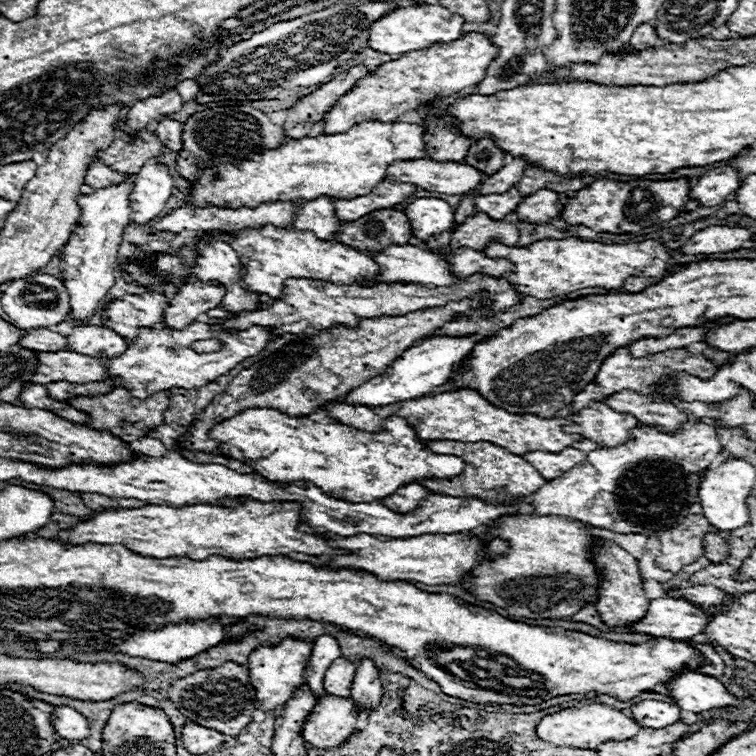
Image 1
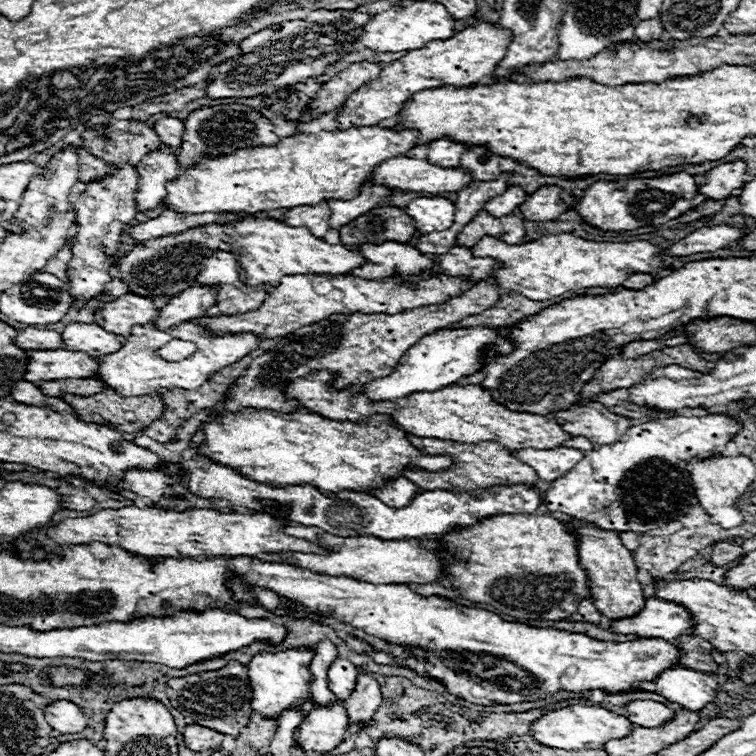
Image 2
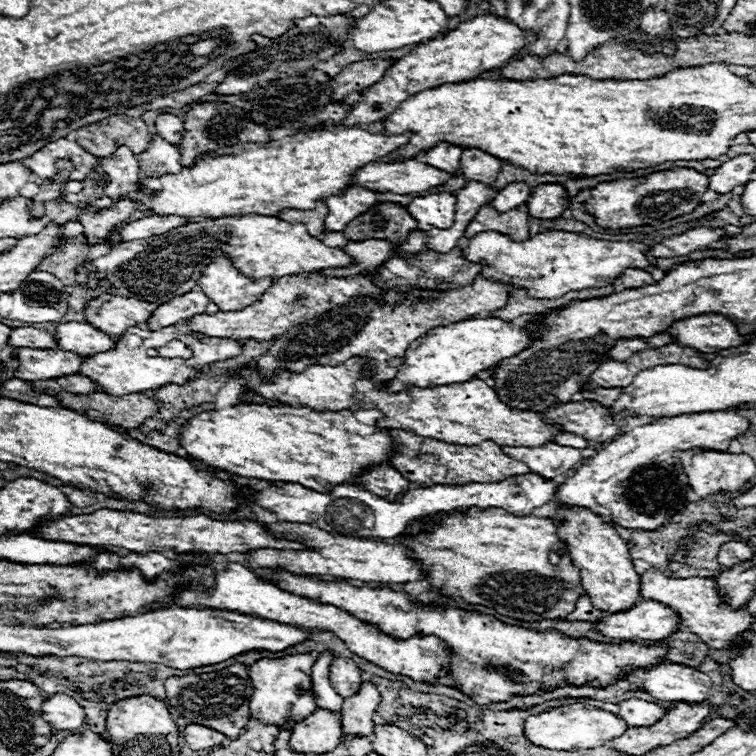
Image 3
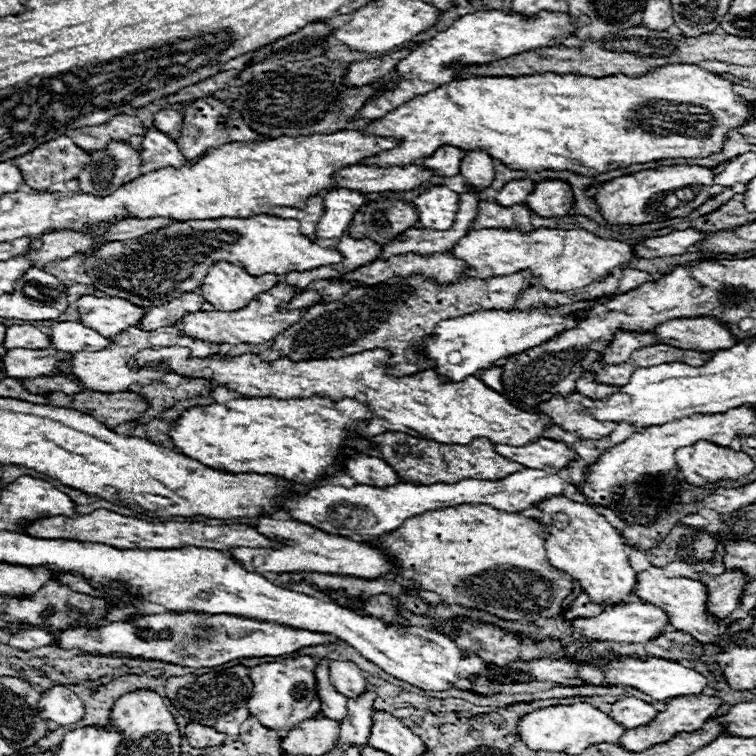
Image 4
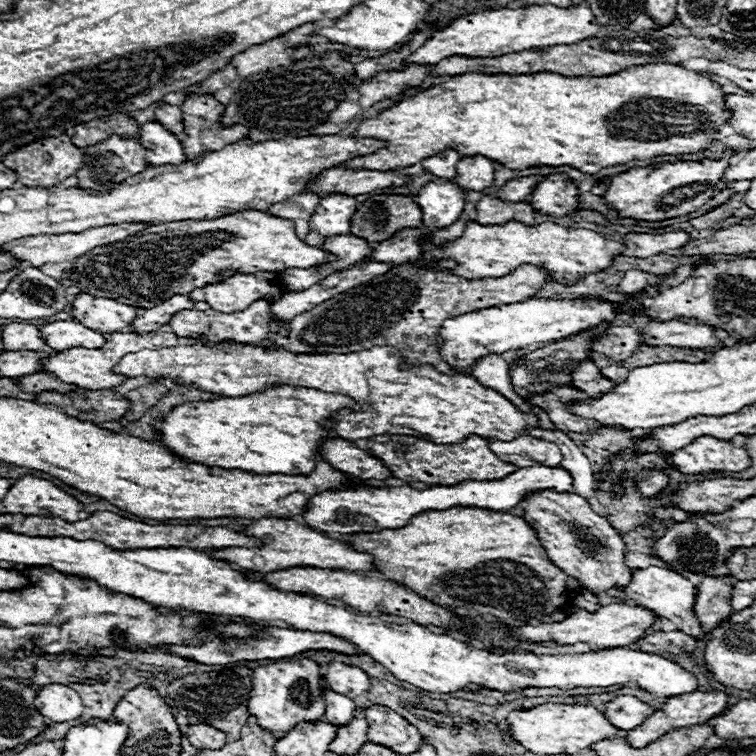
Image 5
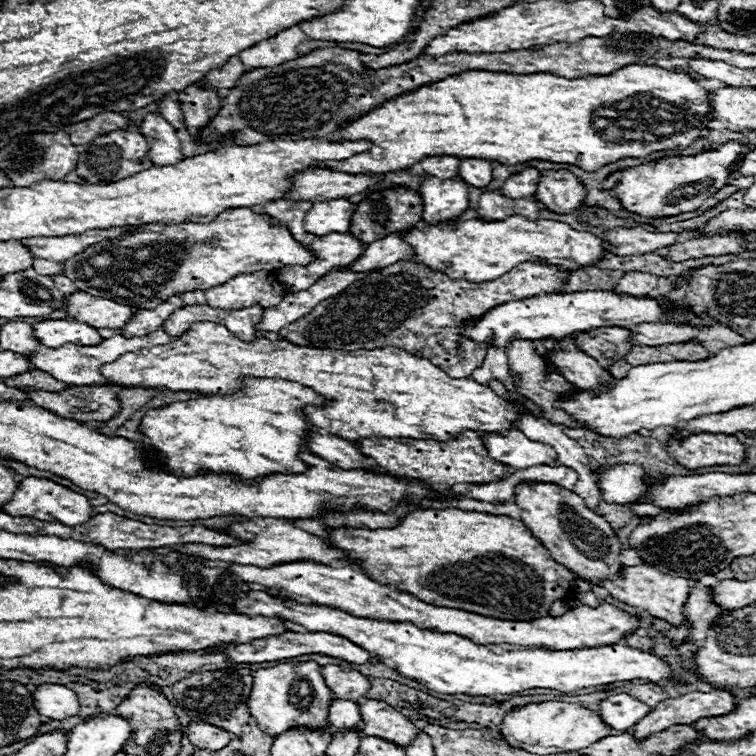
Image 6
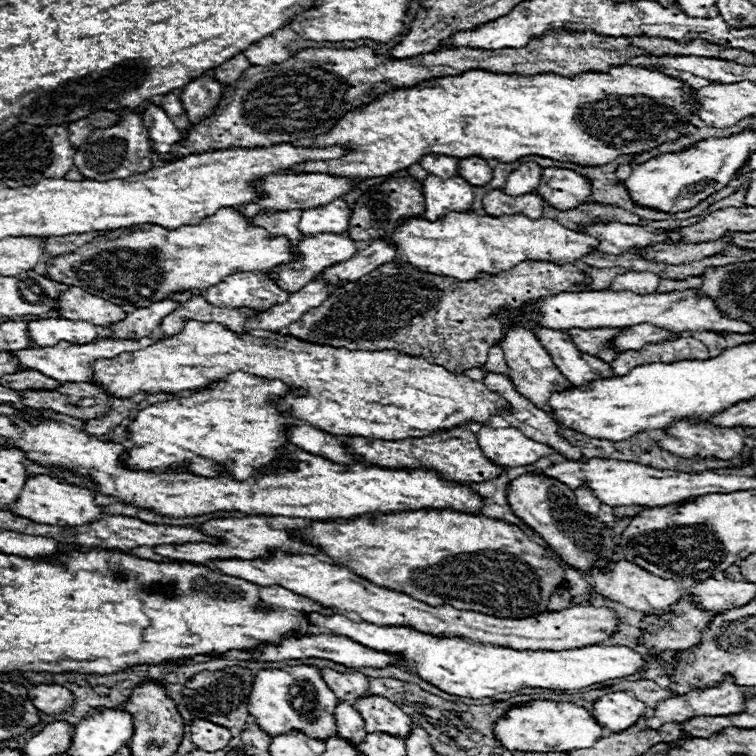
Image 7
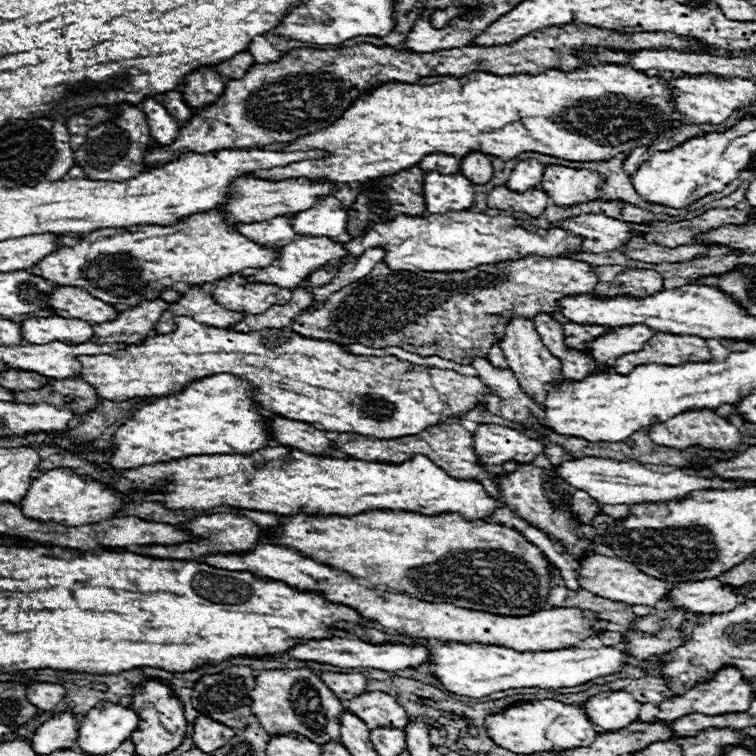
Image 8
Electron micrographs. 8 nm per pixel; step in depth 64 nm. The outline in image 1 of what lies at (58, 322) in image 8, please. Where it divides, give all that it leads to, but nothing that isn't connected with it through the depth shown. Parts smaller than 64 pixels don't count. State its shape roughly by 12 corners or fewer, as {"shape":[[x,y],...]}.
{"shape":[[74,326],[70,350],[112,358],[126,340],[104,326]]}

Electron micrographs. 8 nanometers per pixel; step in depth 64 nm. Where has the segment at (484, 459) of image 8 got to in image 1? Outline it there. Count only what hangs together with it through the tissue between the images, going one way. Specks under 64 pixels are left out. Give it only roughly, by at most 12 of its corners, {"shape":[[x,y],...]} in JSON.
{"shape":[[568,448],[562,452],[528,452],[526,462],[544,478],[560,478],[586,452]]}

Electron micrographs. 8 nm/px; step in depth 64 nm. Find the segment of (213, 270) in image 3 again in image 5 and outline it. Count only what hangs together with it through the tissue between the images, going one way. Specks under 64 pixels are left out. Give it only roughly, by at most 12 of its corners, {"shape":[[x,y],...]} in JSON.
{"shape":[[240,274],[204,288],[218,312],[282,298],[278,274]]}

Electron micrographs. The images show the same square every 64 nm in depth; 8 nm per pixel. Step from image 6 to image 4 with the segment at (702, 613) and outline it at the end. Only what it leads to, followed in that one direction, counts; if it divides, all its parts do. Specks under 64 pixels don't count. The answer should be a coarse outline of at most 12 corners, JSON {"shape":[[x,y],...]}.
{"shape":[[728,570],[706,582],[708,618],[722,622],[738,608],[742,572]]}

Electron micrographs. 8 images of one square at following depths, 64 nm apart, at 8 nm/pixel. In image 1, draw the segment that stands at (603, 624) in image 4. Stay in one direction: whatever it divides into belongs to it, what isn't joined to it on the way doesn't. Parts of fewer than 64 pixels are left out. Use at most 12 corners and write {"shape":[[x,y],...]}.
{"shape":[[682,598],[650,600],[648,614],[620,632],[688,640],[706,614]]}

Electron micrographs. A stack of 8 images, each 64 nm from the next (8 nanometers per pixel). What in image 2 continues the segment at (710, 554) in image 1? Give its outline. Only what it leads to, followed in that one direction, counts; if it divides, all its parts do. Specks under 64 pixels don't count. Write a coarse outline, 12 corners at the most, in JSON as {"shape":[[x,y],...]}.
{"shape":[[716,542],[712,562],[726,566],[746,552],[736,542]]}

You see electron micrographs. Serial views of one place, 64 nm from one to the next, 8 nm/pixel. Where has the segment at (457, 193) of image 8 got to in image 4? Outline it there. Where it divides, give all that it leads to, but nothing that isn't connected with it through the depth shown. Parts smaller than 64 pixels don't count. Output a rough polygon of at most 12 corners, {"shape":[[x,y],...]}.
{"shape":[[430,186],[412,204],[420,228],[448,230],[460,196]]}

